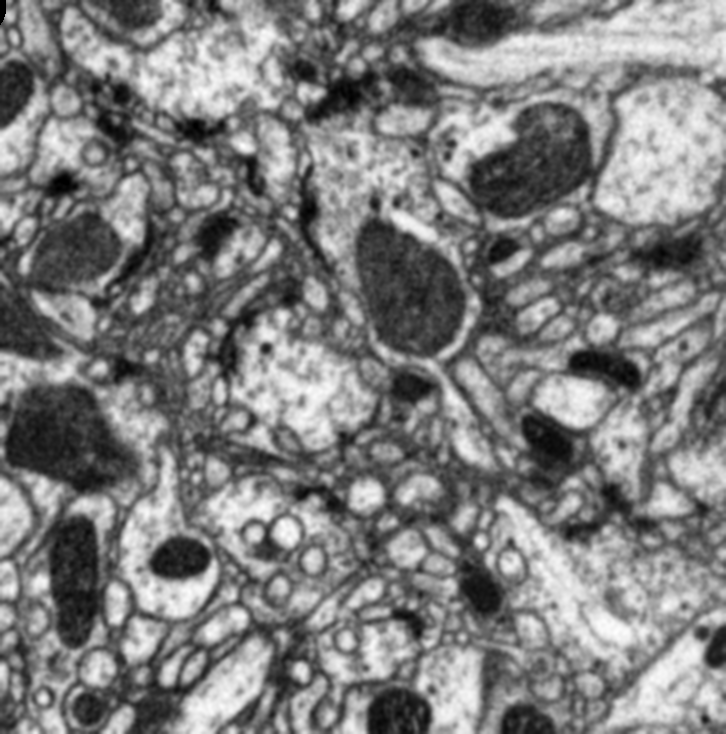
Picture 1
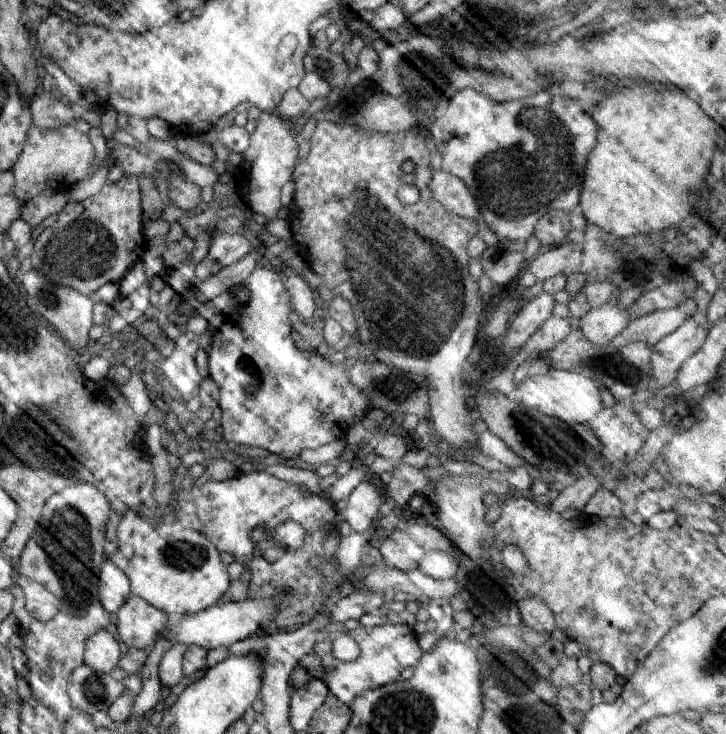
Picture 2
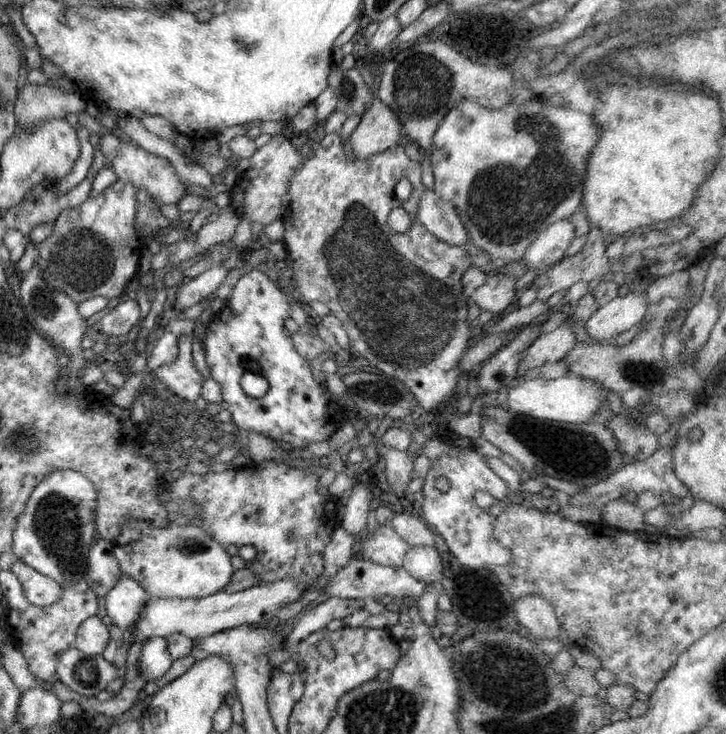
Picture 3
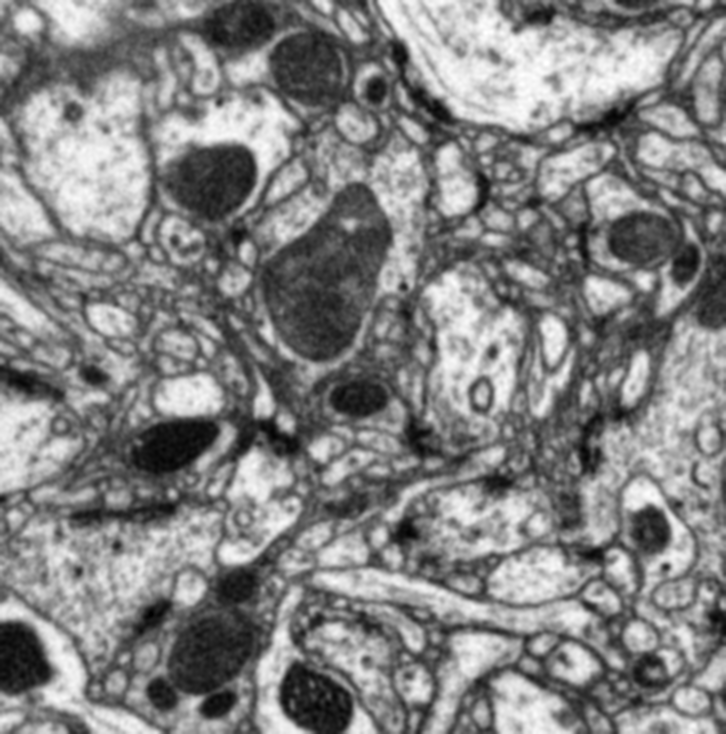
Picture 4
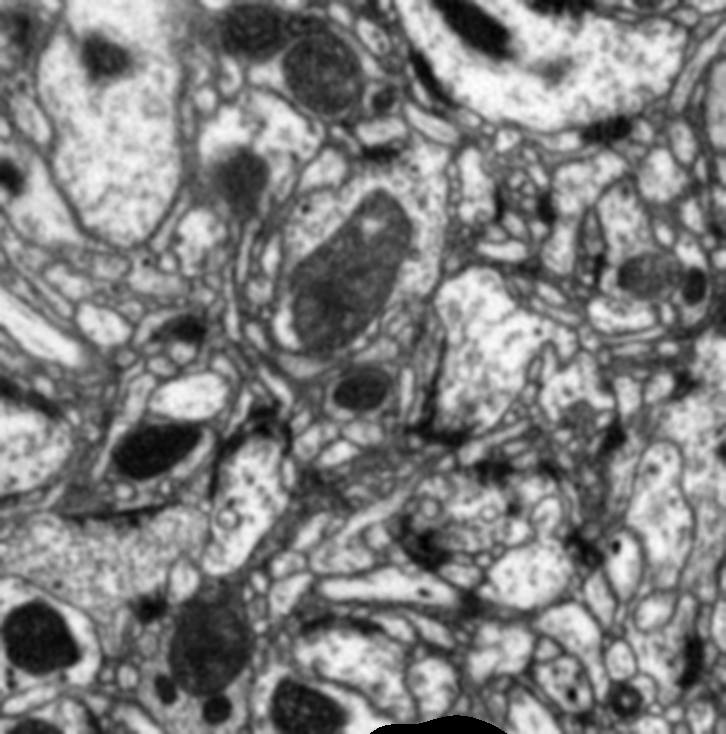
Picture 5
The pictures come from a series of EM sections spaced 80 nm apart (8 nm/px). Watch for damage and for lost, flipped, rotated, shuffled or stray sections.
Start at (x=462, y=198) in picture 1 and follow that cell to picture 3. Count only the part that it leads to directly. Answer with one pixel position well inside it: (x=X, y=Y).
(x=443, y=221)

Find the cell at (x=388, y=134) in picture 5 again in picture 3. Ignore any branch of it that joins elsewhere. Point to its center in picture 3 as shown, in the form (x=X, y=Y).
(x=376, y=130)

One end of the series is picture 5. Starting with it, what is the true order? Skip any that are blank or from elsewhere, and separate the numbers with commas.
5, 4, 3, 2, 1

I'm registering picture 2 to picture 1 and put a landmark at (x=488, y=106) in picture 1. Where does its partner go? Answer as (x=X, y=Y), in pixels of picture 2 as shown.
(x=496, y=105)

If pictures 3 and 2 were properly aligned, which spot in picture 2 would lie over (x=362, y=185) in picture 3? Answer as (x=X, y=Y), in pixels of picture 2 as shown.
(x=362, y=165)

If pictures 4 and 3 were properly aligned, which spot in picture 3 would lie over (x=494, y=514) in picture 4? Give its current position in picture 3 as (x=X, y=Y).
(x=242, y=497)

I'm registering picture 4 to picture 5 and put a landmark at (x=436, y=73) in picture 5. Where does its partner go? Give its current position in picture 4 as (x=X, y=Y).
(x=419, y=78)

